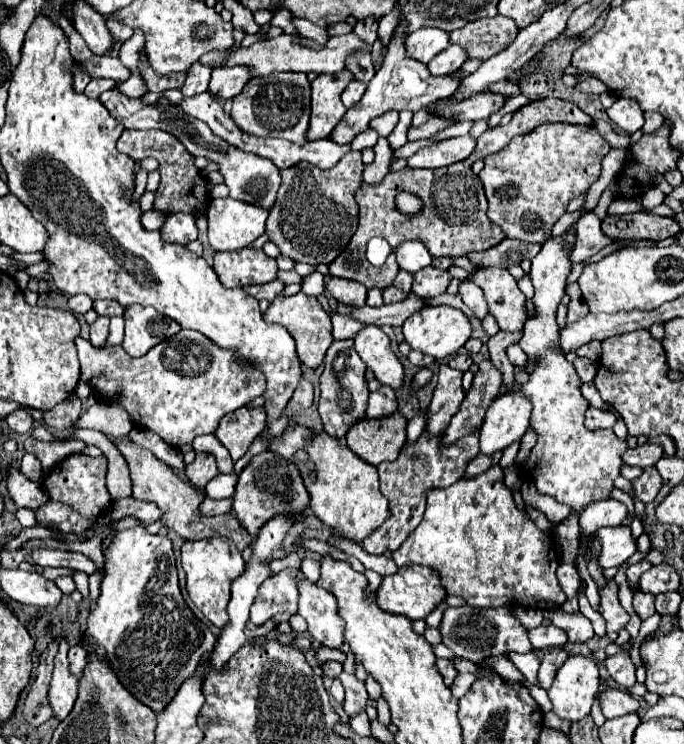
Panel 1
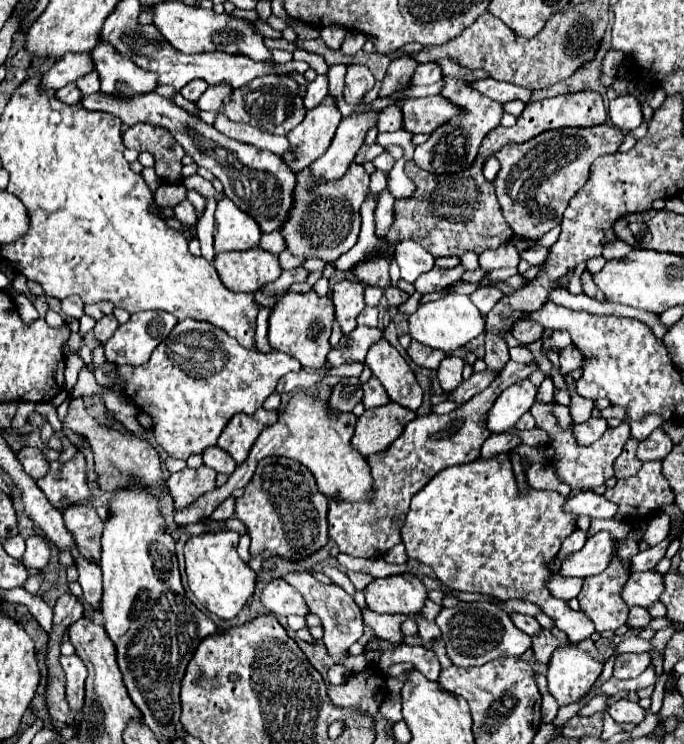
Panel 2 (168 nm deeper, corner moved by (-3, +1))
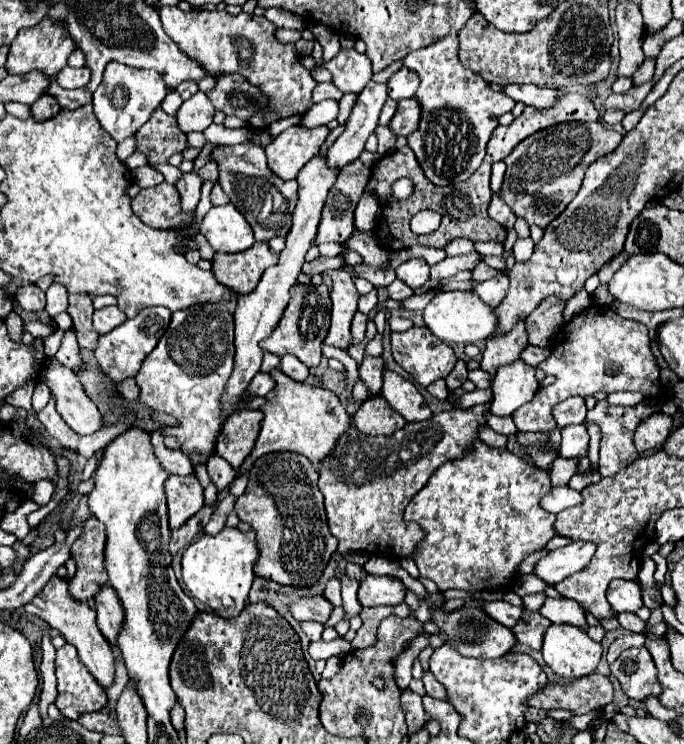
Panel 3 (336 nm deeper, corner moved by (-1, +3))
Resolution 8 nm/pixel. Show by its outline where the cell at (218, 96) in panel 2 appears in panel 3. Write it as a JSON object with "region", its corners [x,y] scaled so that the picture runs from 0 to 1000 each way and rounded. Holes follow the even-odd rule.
{"region":[[[287,124],[281,132],[275,132],[263,142],[257,156],[266,177],[278,177],[278,175],[295,177],[310,167],[310,159],[313,159],[313,142],[307,140],[307,132],[301,129],[301,124]]]}

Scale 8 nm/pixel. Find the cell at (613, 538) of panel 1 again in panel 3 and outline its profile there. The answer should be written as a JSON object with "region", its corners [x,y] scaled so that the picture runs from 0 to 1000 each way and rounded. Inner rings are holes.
{"region":[[[854,726],[836,728],[825,737],[807,739],[798,750],[792,750],[781,763],[781,772],[798,780],[801,785],[813,785],[836,774],[839,769],[854,766],[865,753],[868,742],[871,742],[871,731],[865,728],[854,728]]]}

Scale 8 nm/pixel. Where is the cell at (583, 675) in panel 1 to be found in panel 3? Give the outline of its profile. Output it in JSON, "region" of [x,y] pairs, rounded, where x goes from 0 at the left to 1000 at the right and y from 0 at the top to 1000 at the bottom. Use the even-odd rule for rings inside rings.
{"region":[[[807,839],[795,852],[792,882],[798,895],[822,914],[845,914],[871,901],[880,868],[848,844]]]}

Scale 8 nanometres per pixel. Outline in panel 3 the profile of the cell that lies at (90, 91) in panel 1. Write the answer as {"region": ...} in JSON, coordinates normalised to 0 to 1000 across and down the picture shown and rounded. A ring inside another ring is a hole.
{"region":[[[96,89],[85,102],[82,110],[91,118],[126,118],[126,113],[132,110],[132,91],[102,91]]]}

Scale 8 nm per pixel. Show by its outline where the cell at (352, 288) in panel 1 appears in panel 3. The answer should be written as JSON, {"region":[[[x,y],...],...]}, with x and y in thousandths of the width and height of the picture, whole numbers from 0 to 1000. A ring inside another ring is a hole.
{"region":[[[488,363],[482,366],[485,374],[485,438],[477,452],[477,462],[494,465],[494,468],[509,468],[512,462],[512,435],[520,422],[520,409],[523,409],[523,390],[518,384],[518,374],[506,363]]]}

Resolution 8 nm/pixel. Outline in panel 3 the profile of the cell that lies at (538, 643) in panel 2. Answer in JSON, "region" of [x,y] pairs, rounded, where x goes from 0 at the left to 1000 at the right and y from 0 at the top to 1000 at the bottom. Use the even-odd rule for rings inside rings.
{"region":[[[766,820],[763,823],[763,833],[749,844],[754,860],[760,866],[769,866],[781,874],[789,874],[792,871],[792,860],[795,860],[795,849],[801,847],[807,836],[798,833],[795,828],[789,828],[787,823],[772,823]]]}

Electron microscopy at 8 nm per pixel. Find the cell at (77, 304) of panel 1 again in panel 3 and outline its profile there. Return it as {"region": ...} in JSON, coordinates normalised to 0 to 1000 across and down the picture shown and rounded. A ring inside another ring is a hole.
{"region":[[[79,382],[70,387],[67,392],[70,398],[70,406],[67,406],[67,419],[73,425],[82,425],[88,419],[96,419],[99,414],[99,395],[96,395],[96,387],[91,387],[88,382]]]}

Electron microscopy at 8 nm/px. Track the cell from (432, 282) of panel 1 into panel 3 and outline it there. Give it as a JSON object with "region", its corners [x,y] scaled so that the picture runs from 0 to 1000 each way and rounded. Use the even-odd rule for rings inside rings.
{"region":[[[699,339],[684,341],[684,344],[652,347],[652,349],[646,349],[643,355],[637,355],[637,358],[629,360],[629,376],[632,376],[632,379],[640,379],[640,376],[649,376],[649,374],[658,374],[658,371],[675,366],[675,363],[693,360],[699,349],[702,349],[702,341],[699,341]]]}

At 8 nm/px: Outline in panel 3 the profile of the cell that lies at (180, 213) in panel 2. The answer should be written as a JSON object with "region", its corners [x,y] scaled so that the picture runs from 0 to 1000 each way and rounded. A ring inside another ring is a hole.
{"region":[[[275,231],[263,239],[263,245],[257,247],[260,258],[263,258],[263,277],[269,285],[281,285],[287,280],[287,274],[292,272],[292,250],[295,242],[289,239],[287,231]]]}

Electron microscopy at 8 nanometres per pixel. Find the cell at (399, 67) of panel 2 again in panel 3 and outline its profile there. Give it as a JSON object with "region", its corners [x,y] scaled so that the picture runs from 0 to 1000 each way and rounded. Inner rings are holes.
{"region":[[[541,108],[538,116],[526,124],[520,142],[515,145],[506,175],[480,199],[477,210],[485,226],[503,226],[506,220],[512,220],[526,210],[538,183],[553,169],[553,156],[564,134],[567,134],[567,113],[564,110],[553,113]]]}

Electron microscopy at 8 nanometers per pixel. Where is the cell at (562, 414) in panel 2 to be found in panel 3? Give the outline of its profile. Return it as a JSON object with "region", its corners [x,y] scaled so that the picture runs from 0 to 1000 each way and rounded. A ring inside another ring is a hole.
{"region":[[[863,411],[848,419],[839,433],[830,433],[819,441],[807,457],[807,476],[801,484],[787,489],[798,503],[810,503],[813,513],[787,524],[787,532],[751,554],[751,570],[757,581],[798,581],[816,575],[810,565],[810,546],[833,532],[868,532],[871,527],[904,527],[924,524],[936,527],[944,535],[965,535],[971,519],[965,513],[965,495],[950,470],[950,454],[942,435],[915,430],[901,422],[892,411]]]}

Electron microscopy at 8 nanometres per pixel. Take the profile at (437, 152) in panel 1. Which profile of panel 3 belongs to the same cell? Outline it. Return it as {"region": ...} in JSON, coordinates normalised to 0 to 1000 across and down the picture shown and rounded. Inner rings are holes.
{"region":[[[649,48],[632,62],[614,65],[608,70],[599,70],[599,75],[591,78],[591,89],[611,97],[614,102],[614,118],[608,124],[611,137],[617,140],[617,161],[605,180],[596,183],[596,196],[605,202],[623,239],[637,250],[655,250],[655,247],[673,247],[684,242],[696,226],[705,220],[711,210],[711,191],[716,188],[719,175],[728,169],[728,159],[737,151],[746,151],[751,145],[751,134],[740,129],[737,124],[722,124],[713,110],[705,108],[696,97],[687,97],[670,83],[670,48]]]}

